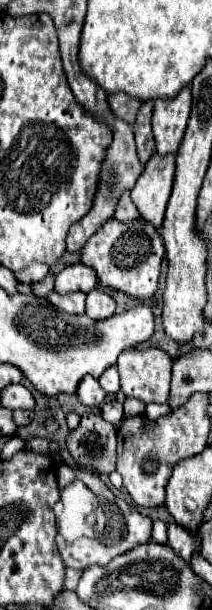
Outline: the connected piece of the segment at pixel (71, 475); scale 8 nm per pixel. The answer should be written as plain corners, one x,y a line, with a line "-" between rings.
59,464
59,470
57,470
57,480
59,480
59,488
67,488
69,484
73,484
75,480
83,480
83,484
97,496
99,504
95,506
95,524
91,526
91,536
83,536
83,538
77,538
73,542
67,542
63,540
61,534
57,534
57,548
61,552
61,558
65,562
67,568
75,568
75,570
85,570
93,564
99,564
99,566
105,566
109,564
115,556
119,554
125,554
129,550
133,550
135,546
139,544
147,544
151,540
151,528
153,528
153,522
151,518
143,516
135,506
127,504
119,494
115,494
113,490
109,490
105,486
105,482
99,478
99,474
95,474
93,470
77,470
79,478
75,476
75,470
67,464

